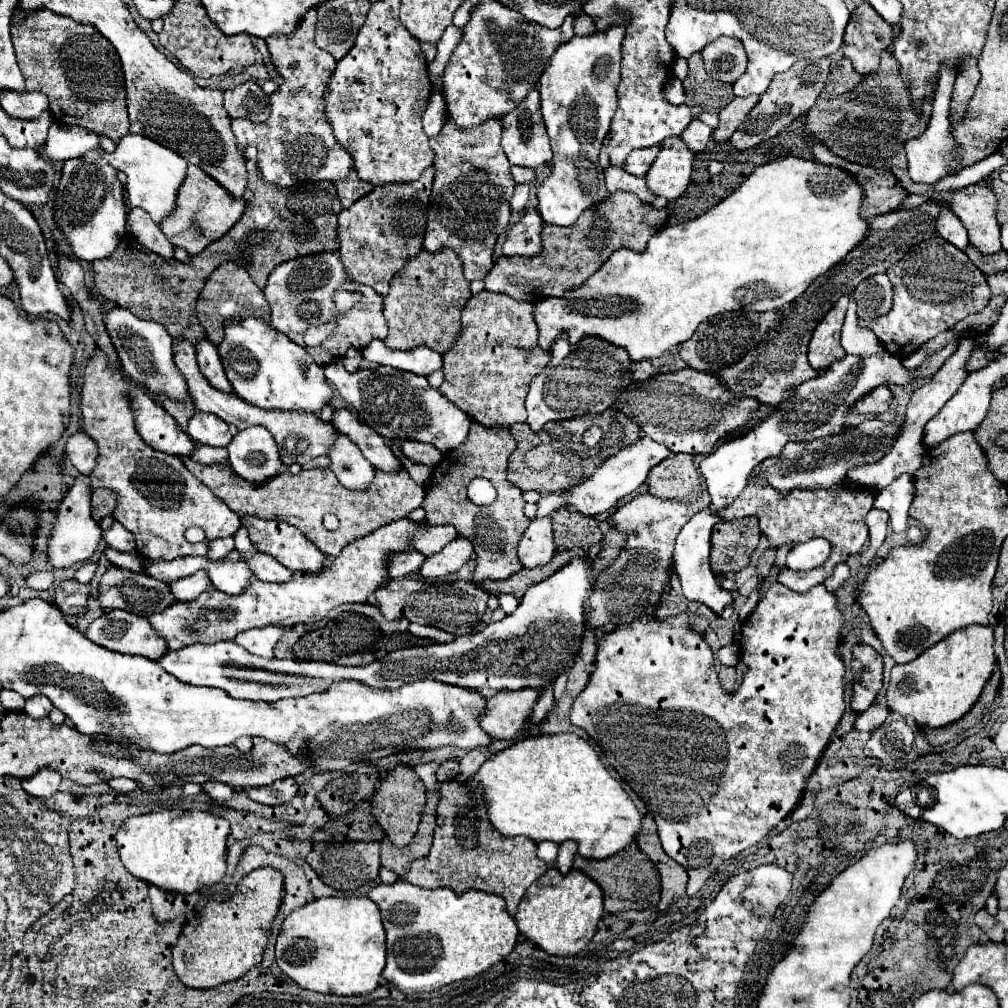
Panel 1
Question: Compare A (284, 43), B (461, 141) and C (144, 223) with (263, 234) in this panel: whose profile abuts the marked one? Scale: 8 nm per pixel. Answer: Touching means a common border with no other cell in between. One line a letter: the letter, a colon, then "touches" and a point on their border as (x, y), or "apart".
A: touches (276, 183)
B: apart
C: touches (150, 249)

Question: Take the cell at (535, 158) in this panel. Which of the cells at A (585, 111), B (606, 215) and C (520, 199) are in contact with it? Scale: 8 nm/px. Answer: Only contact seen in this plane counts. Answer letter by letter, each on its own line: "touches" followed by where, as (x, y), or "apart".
A: touches (545, 126)
B: apart
C: apart

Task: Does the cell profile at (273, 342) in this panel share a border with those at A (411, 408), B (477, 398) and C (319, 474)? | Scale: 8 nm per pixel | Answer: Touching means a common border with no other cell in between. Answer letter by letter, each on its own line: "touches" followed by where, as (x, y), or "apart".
A: touches (326, 378)
B: apart
C: apart

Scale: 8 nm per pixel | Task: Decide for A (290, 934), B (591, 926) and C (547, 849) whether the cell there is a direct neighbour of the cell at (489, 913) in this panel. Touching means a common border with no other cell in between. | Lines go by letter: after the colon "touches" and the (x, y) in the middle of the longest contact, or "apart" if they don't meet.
A: touches (384, 932)
B: touches (517, 926)
C: apart

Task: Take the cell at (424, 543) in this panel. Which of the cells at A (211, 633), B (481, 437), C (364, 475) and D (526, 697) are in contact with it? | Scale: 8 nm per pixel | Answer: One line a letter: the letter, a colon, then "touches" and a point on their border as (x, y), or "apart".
A: touches (412, 535)
B: touches (443, 524)
C: apart
D: apart

